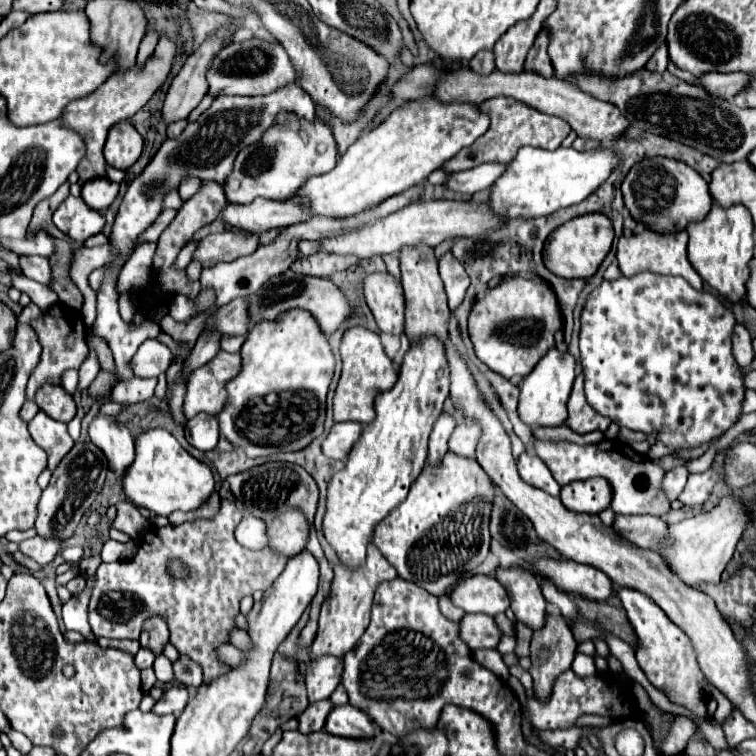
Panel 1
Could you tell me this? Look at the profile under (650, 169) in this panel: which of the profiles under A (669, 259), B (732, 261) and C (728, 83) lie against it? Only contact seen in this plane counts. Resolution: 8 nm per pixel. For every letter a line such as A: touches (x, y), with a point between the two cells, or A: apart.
A: touches (662, 232)
B: touches (702, 218)
C: apart

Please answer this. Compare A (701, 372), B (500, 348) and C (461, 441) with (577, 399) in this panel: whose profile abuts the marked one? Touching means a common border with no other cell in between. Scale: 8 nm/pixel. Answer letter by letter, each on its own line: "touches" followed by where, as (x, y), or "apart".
A: touches (589, 403)
B: apart
C: apart

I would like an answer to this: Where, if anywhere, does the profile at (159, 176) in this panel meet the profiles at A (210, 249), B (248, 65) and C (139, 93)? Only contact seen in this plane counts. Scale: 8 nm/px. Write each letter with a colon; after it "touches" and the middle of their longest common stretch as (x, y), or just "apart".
A: apart
B: touches (255, 95)
C: apart

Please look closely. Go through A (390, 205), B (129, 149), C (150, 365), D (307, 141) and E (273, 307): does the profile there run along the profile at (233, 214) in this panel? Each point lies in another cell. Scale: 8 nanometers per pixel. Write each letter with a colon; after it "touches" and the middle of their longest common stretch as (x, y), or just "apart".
A: touches (297, 223)
B: apart
C: apart
D: touches (260, 197)
E: apart

